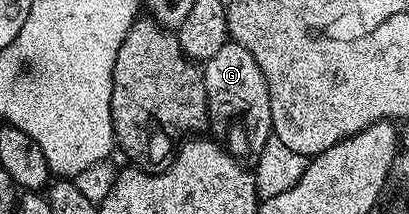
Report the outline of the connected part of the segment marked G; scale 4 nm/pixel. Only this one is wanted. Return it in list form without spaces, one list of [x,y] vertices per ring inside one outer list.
[[[229,40],[225,46],[203,63],[205,91],[209,97],[209,122],[212,137],[220,142],[238,160],[256,160],[263,152],[263,144],[273,133],[271,124],[271,100],[267,92],[267,80],[255,64],[255,56]]]

